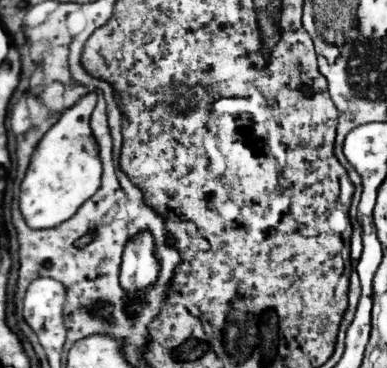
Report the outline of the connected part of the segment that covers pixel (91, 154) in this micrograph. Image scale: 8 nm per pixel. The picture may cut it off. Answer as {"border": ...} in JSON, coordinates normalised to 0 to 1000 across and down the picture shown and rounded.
{"border":[[[248,253],[207,264],[176,302],[165,302],[88,410],[52,524],[52,573],[83,622],[145,617],[181,595],[196,568],[258,508],[264,438],[253,421],[253,389],[227,340],[248,269]]]}

